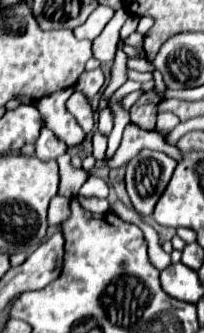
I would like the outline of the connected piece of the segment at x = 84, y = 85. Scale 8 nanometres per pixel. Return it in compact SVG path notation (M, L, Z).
M97 68L97 70L91 70L91 72L83 72L81 78L75 84L75 90L83 92L87 98L93 98L103 88L103 84L105 84L103 72Z

